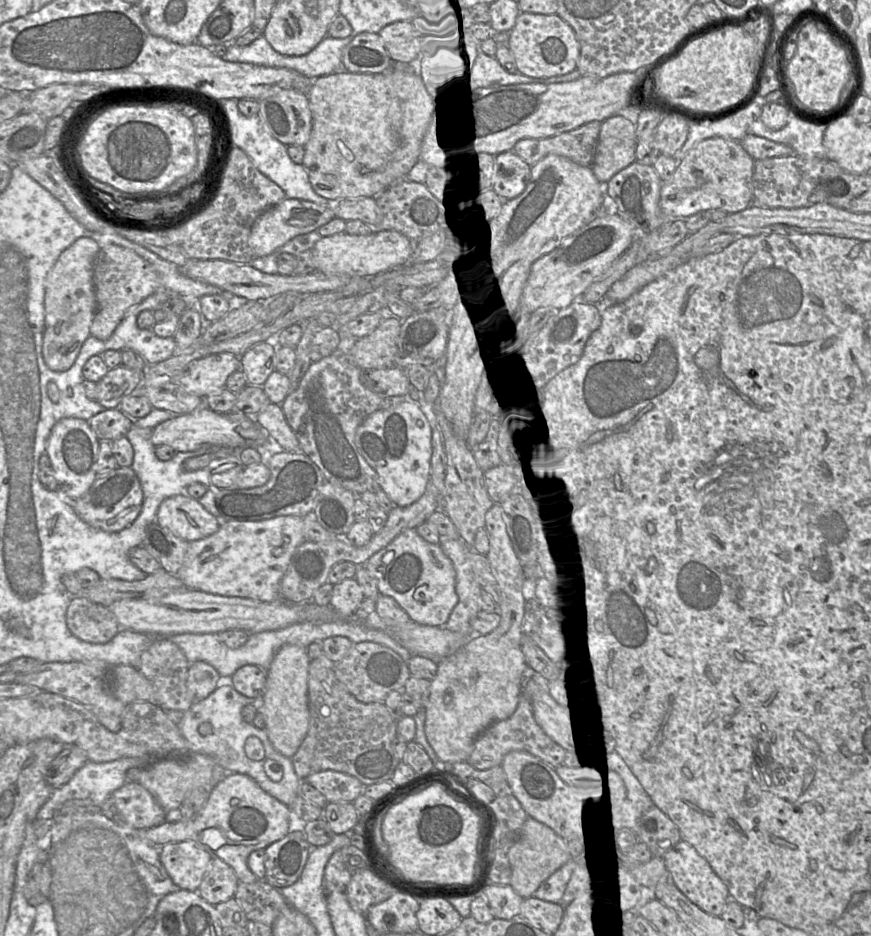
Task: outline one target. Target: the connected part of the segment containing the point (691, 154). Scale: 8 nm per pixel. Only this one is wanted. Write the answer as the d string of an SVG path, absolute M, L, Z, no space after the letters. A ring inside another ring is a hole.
M722 137L702 140L678 161L673 176L662 183L661 210L668 218L686 219L712 209L730 214L748 208L753 203L754 162L739 141Z

